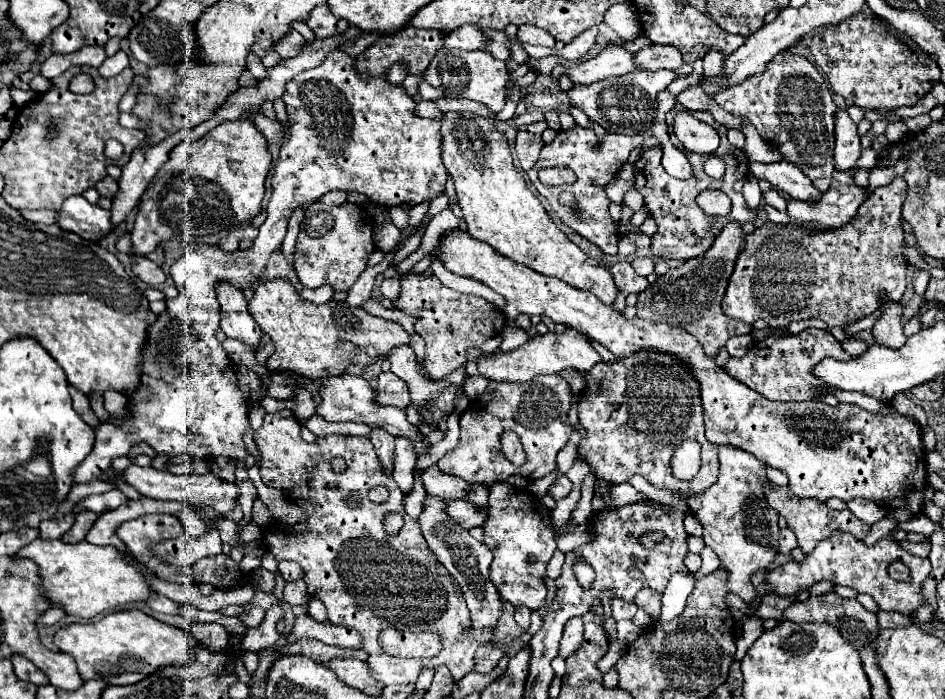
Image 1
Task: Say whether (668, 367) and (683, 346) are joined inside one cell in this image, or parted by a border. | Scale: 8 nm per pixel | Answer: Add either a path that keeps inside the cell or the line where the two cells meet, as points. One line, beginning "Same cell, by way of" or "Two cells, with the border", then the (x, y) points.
Two cells, with the border (618, 359), (629, 358), (632, 354), (637, 354), (641, 351), (656, 351), (675, 357), (700, 384), (700, 398), (703, 410)

